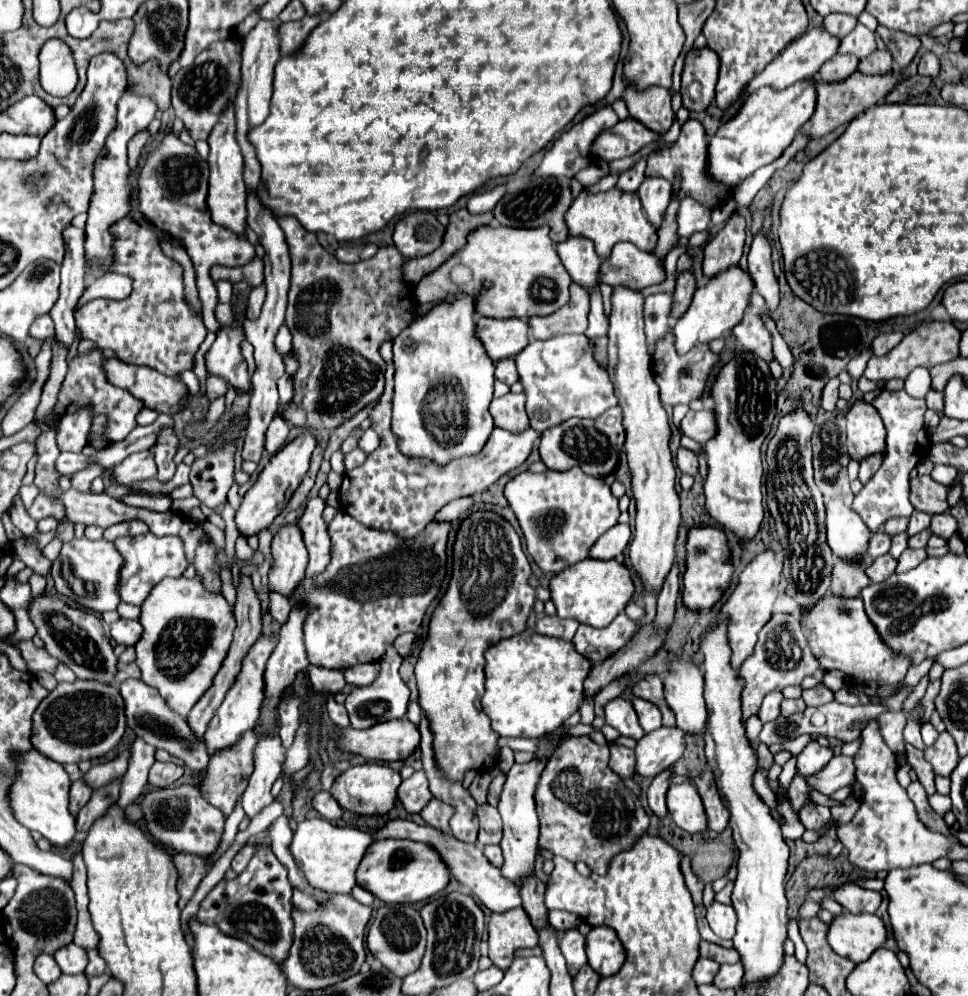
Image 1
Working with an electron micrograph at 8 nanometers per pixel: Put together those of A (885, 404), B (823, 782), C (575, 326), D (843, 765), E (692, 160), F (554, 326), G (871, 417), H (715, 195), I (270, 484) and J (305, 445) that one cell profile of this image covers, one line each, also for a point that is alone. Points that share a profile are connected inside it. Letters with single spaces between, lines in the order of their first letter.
A
B D
C F
E H
G
I J

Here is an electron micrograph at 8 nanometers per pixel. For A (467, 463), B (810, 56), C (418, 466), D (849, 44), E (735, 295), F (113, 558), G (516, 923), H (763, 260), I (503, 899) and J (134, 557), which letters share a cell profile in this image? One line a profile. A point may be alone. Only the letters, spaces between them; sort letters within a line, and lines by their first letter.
A C
B
D
E
F
G
H
I
J

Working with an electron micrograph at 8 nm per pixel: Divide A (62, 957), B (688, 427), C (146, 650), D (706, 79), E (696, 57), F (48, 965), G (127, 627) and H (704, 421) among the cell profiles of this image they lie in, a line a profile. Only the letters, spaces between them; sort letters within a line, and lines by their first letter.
A
B H
C
D E
F
G

